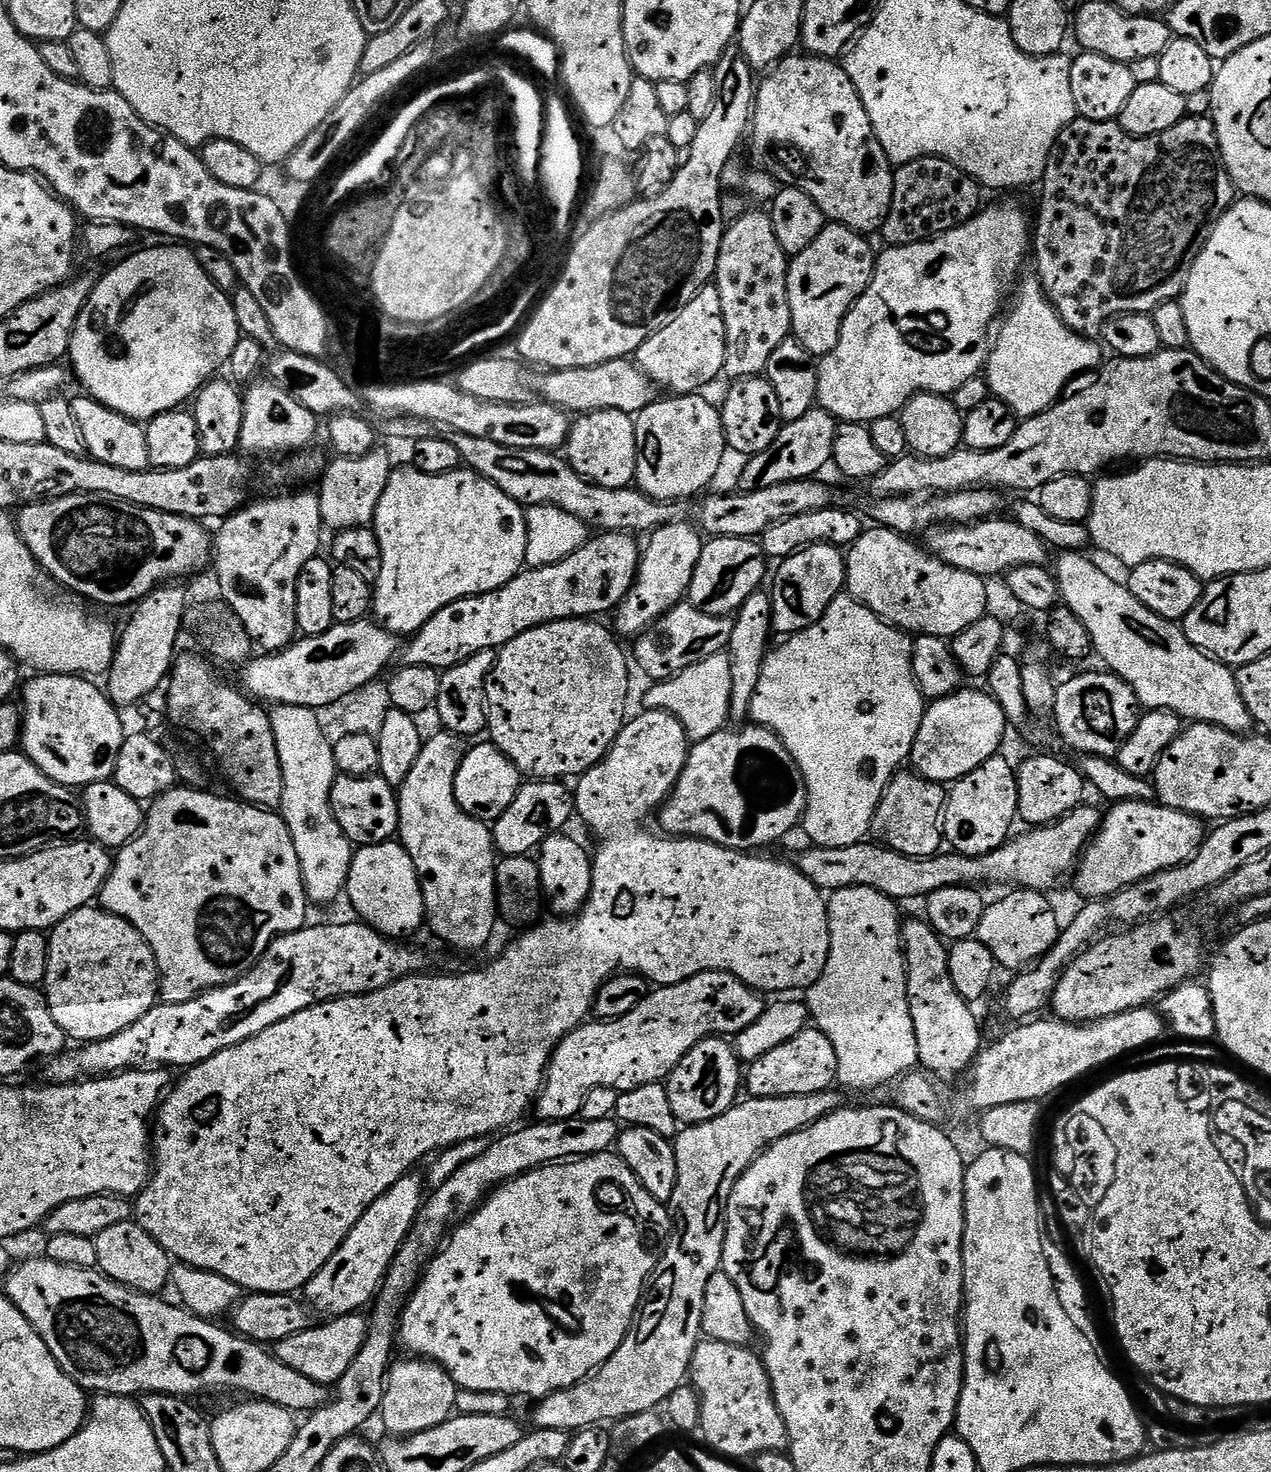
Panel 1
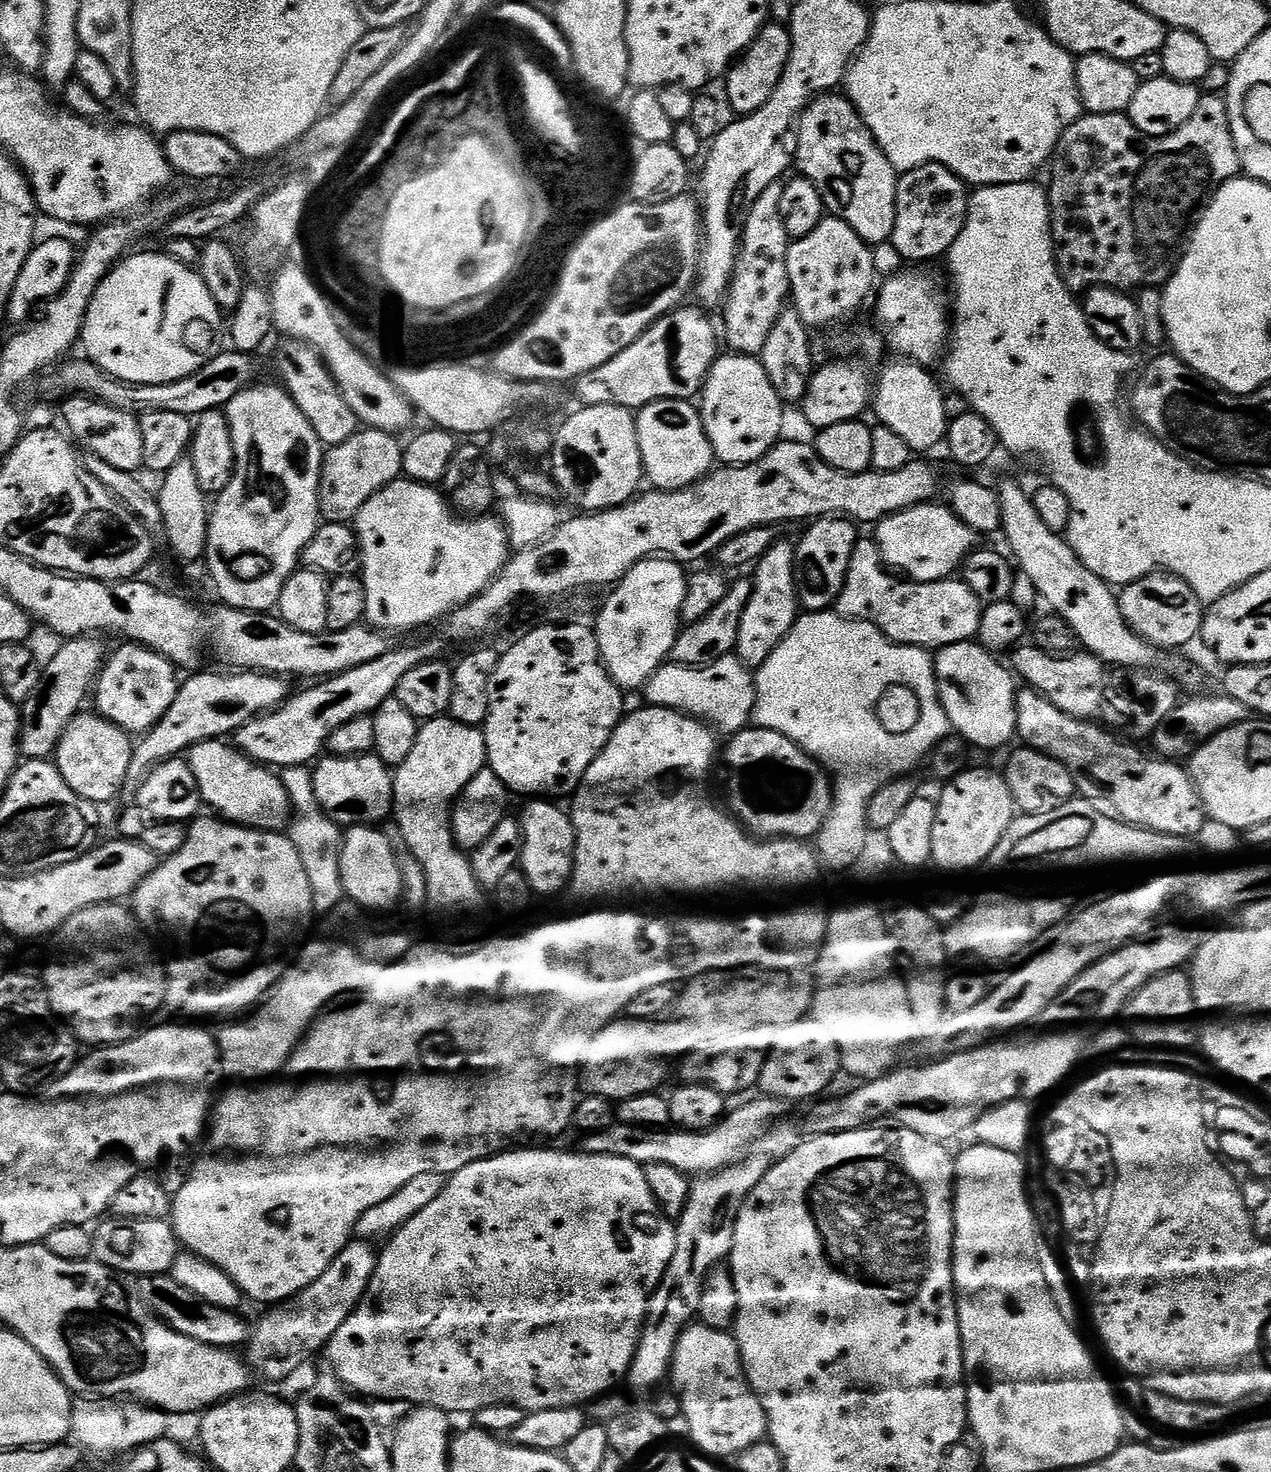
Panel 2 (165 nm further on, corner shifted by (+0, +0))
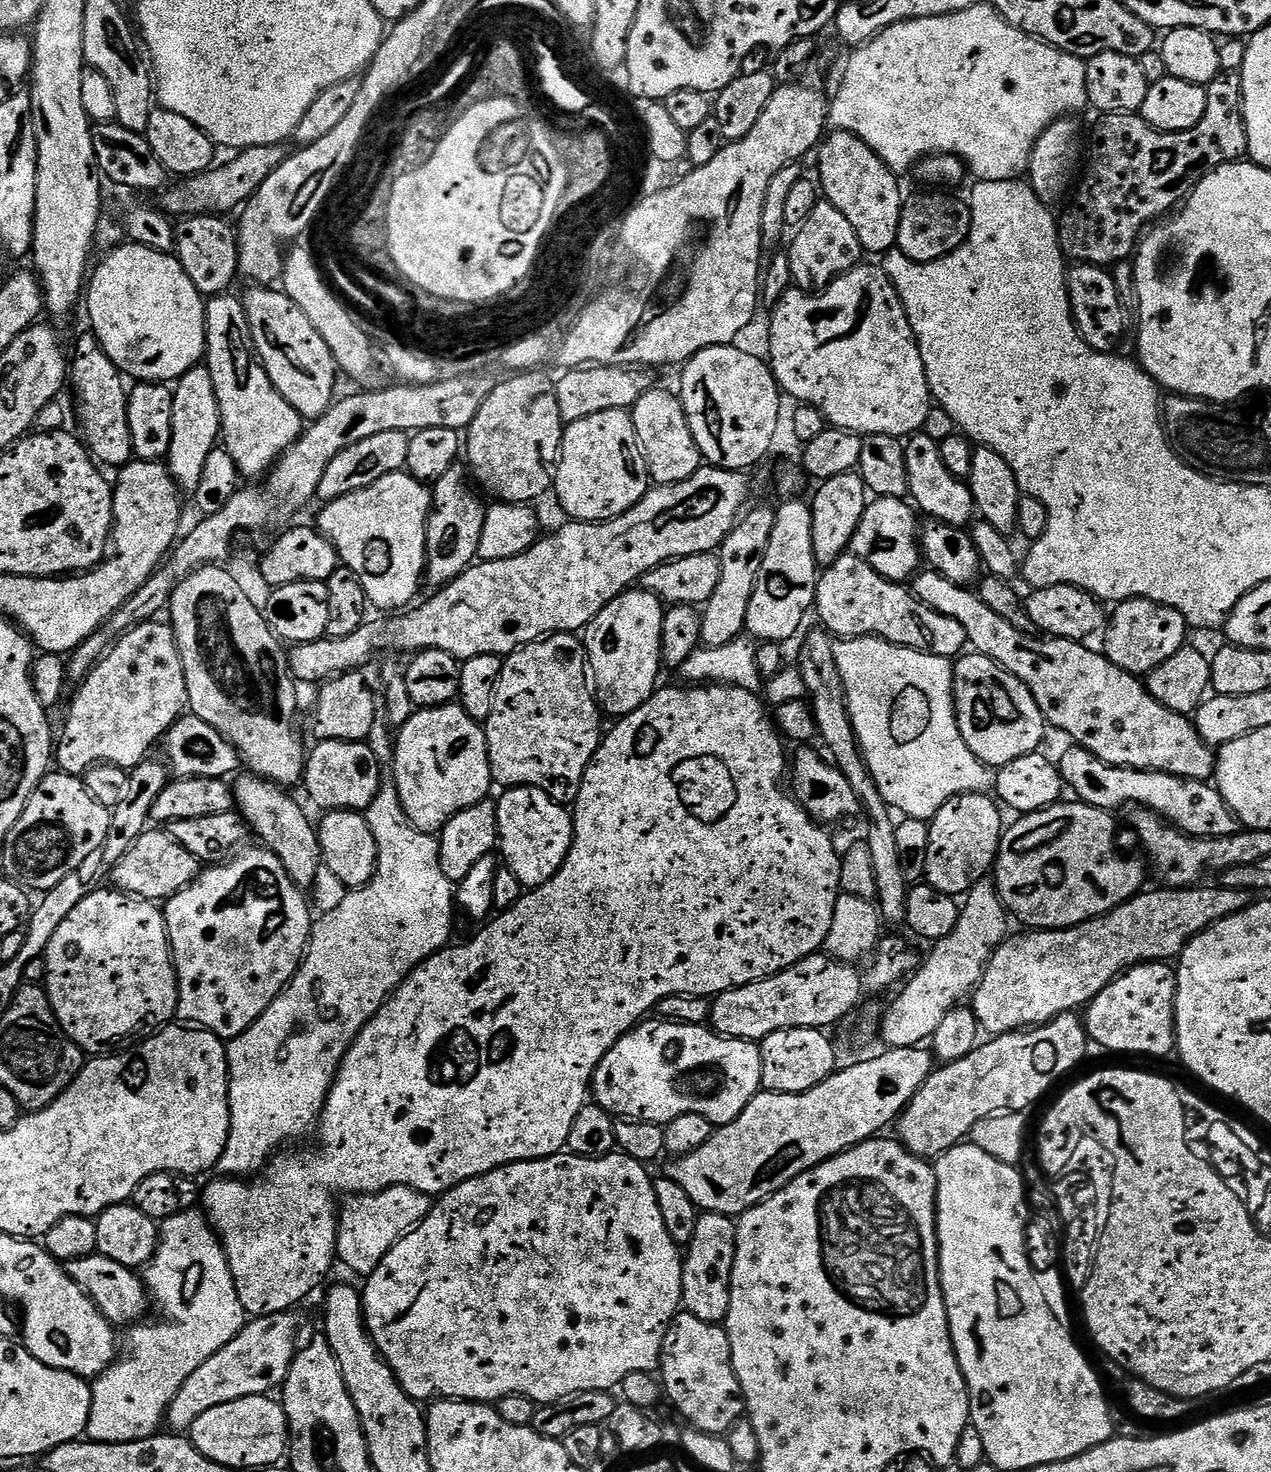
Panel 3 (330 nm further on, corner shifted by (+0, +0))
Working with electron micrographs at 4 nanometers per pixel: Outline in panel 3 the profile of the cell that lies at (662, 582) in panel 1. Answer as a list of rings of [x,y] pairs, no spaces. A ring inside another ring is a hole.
[[[633,586],[624,592],[618,598],[611,600],[599,614],[597,614],[592,621],[589,622],[587,628],[583,629],[582,639],[585,649],[588,654],[588,662],[590,665],[591,675],[594,677],[594,695],[603,711],[612,715],[612,718],[619,718],[622,716],[629,716],[634,710],[638,710],[638,706],[642,706],[652,697],[653,692],[657,691],[658,683],[656,679],[660,676],[660,668],[662,669],[662,661],[660,658],[660,651],[662,650],[662,622],[664,621],[664,614],[666,608],[659,596],[653,592],[648,592],[643,586]]]

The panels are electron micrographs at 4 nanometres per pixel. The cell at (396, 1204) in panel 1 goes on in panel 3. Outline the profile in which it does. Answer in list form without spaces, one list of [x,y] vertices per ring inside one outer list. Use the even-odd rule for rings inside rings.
[[[291,1311],[257,1316],[249,1319],[243,1330],[218,1354],[206,1358],[190,1378],[178,1390],[166,1413],[166,1424],[172,1430],[188,1430],[206,1410],[214,1410],[214,1406],[222,1406],[222,1402],[234,1402],[247,1396],[262,1396],[271,1393],[271,1388],[279,1389],[288,1377],[292,1360],[298,1351],[296,1335],[300,1332],[300,1324],[292,1317]]]

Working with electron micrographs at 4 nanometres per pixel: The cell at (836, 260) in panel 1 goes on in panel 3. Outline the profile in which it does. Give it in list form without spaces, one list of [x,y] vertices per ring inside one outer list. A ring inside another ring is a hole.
[[[827,202],[816,204],[808,221],[793,236],[796,237],[792,245],[786,248],[786,254],[790,258],[795,287],[804,292],[815,293],[827,288],[833,280],[844,276],[861,263],[862,249],[854,226],[846,222],[846,214],[842,214],[842,210]]]

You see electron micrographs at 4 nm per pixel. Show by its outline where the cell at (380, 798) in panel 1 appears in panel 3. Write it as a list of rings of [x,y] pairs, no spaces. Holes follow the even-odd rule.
[[[322,740],[315,745],[317,748],[307,753],[302,777],[302,788],[308,791],[308,796],[320,807],[329,812],[358,812],[363,813],[374,802],[382,783],[380,759],[366,742],[355,740]]]

